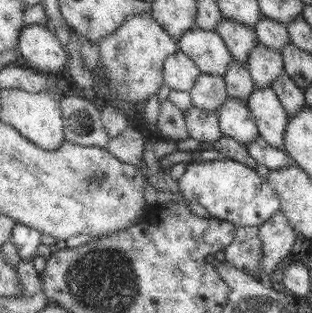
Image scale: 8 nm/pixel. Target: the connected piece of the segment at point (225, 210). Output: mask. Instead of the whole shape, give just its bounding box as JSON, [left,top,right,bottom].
[177,158,282,227]

